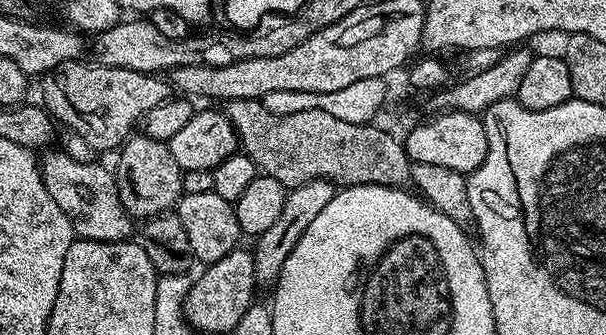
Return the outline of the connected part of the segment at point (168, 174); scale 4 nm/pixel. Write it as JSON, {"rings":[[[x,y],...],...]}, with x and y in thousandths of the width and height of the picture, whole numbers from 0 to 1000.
{"rings":[[[221,397],[201,430],[193,463],[195,499],[186,501],[191,564],[205,624],[223,657],[239,660],[251,642],[276,639],[300,591],[302,507],[297,493],[290,493],[290,469],[284,469],[276,430]]]}

